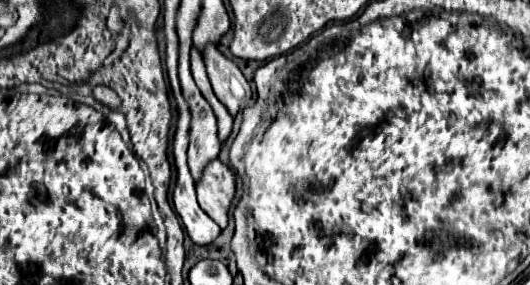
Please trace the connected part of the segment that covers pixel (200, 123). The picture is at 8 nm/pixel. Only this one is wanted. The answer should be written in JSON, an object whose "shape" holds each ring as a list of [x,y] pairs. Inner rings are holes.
{"shape":[[[183,93],[191,109],[191,133],[189,133],[189,169],[193,179],[201,177],[203,167],[219,155],[221,141],[217,137],[217,119],[211,105],[201,93]]]}

